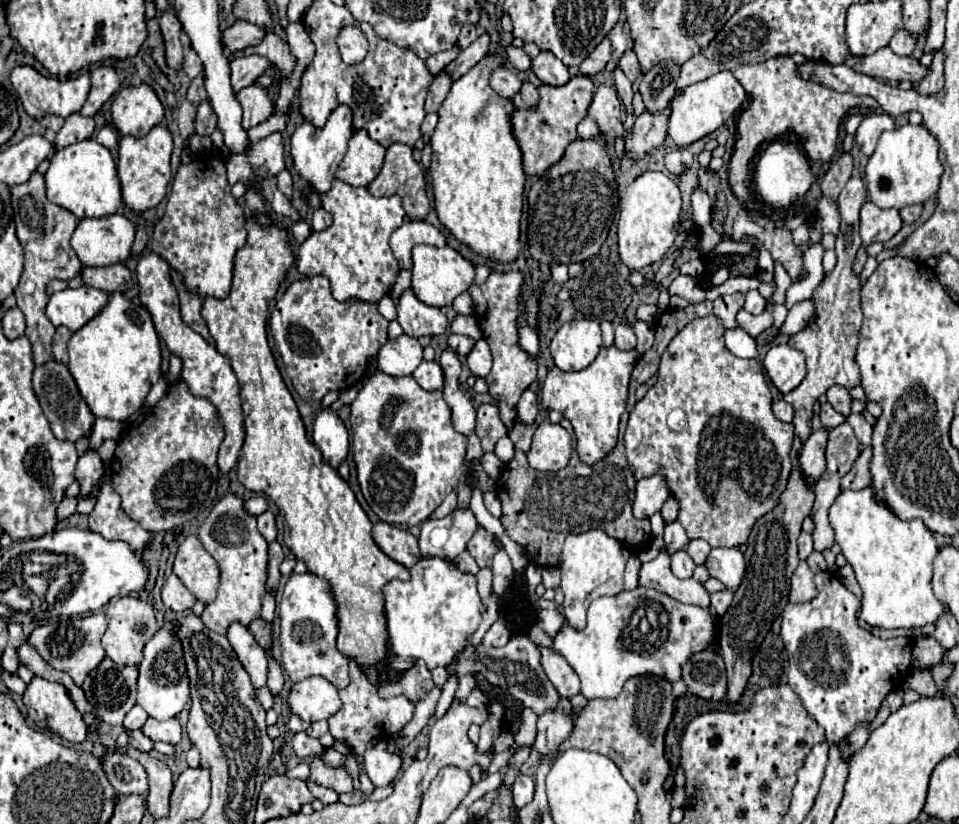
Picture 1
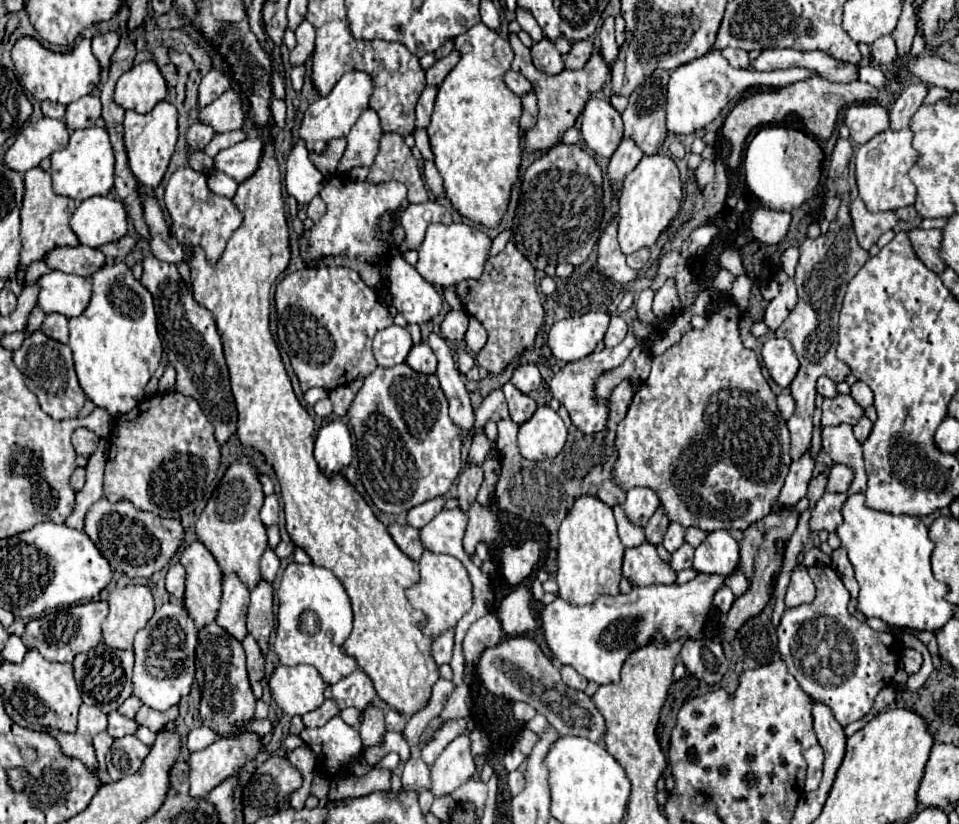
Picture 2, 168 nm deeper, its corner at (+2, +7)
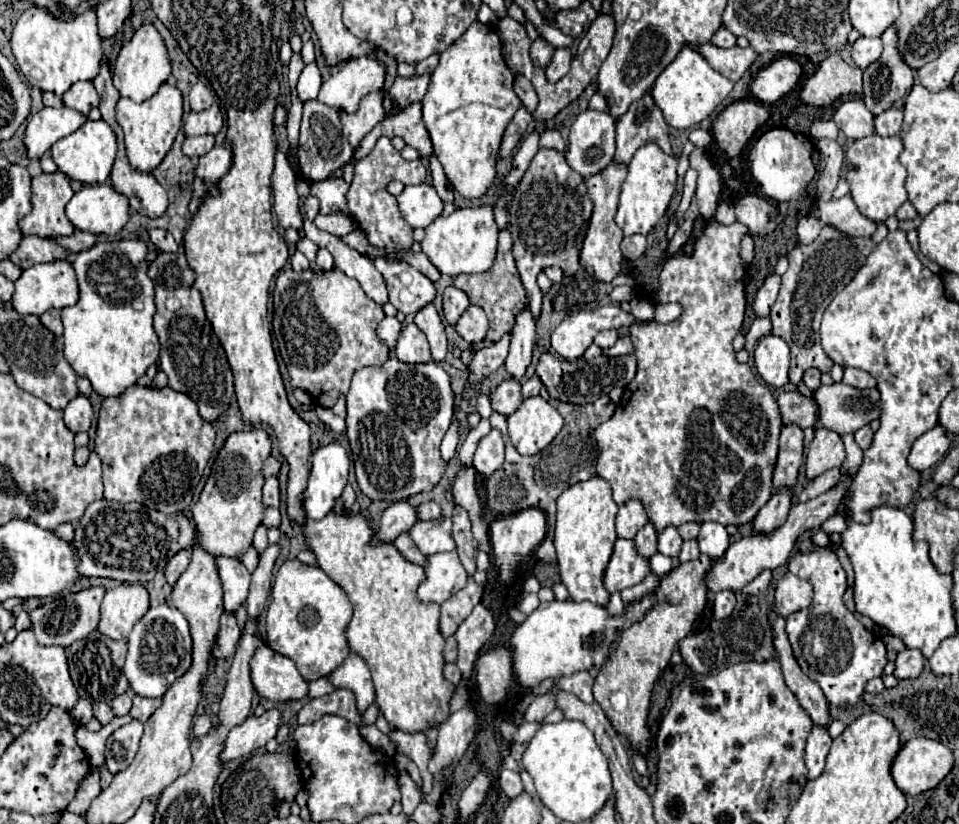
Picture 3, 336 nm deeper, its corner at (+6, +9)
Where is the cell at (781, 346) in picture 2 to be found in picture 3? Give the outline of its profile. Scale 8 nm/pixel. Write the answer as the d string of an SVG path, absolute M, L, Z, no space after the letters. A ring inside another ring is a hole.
M764 336L758 340L754 350L754 362L758 374L774 388L780 388L788 382L790 368L790 348L780 336Z

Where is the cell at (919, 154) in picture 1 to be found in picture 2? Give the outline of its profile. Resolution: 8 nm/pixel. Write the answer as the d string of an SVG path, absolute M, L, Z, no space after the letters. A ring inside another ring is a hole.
M886 130L876 134L870 142L862 144L856 152L856 184L858 194L864 200L870 212L886 212L898 210L904 206L914 204L916 200L916 186L910 182L908 170L916 162L916 150L912 150L912 130Z

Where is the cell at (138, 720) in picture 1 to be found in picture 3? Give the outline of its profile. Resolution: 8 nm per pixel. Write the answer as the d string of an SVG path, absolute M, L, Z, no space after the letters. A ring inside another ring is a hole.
M128 690L128 692L120 694L120 696L116 696L116 698L112 700L110 706L112 706L112 710L114 710L116 716L124 716L124 714L128 714L130 708L132 708L132 692Z

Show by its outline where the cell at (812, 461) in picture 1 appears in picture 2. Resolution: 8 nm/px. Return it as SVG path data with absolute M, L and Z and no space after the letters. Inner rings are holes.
M804 454L804 458L800 458L800 462L794 462L790 466L790 472L786 476L786 484L784 488L780 490L780 496L778 496L778 502L776 506L778 508L792 508L800 498L804 498L806 494L806 488L808 488L808 482L814 474L814 458L808 454Z

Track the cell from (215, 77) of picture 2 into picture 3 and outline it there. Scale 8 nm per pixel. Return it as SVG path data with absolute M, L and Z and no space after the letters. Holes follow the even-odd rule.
M198 80L190 90L190 108L200 112L206 110L212 102L214 102L214 92L202 80Z

